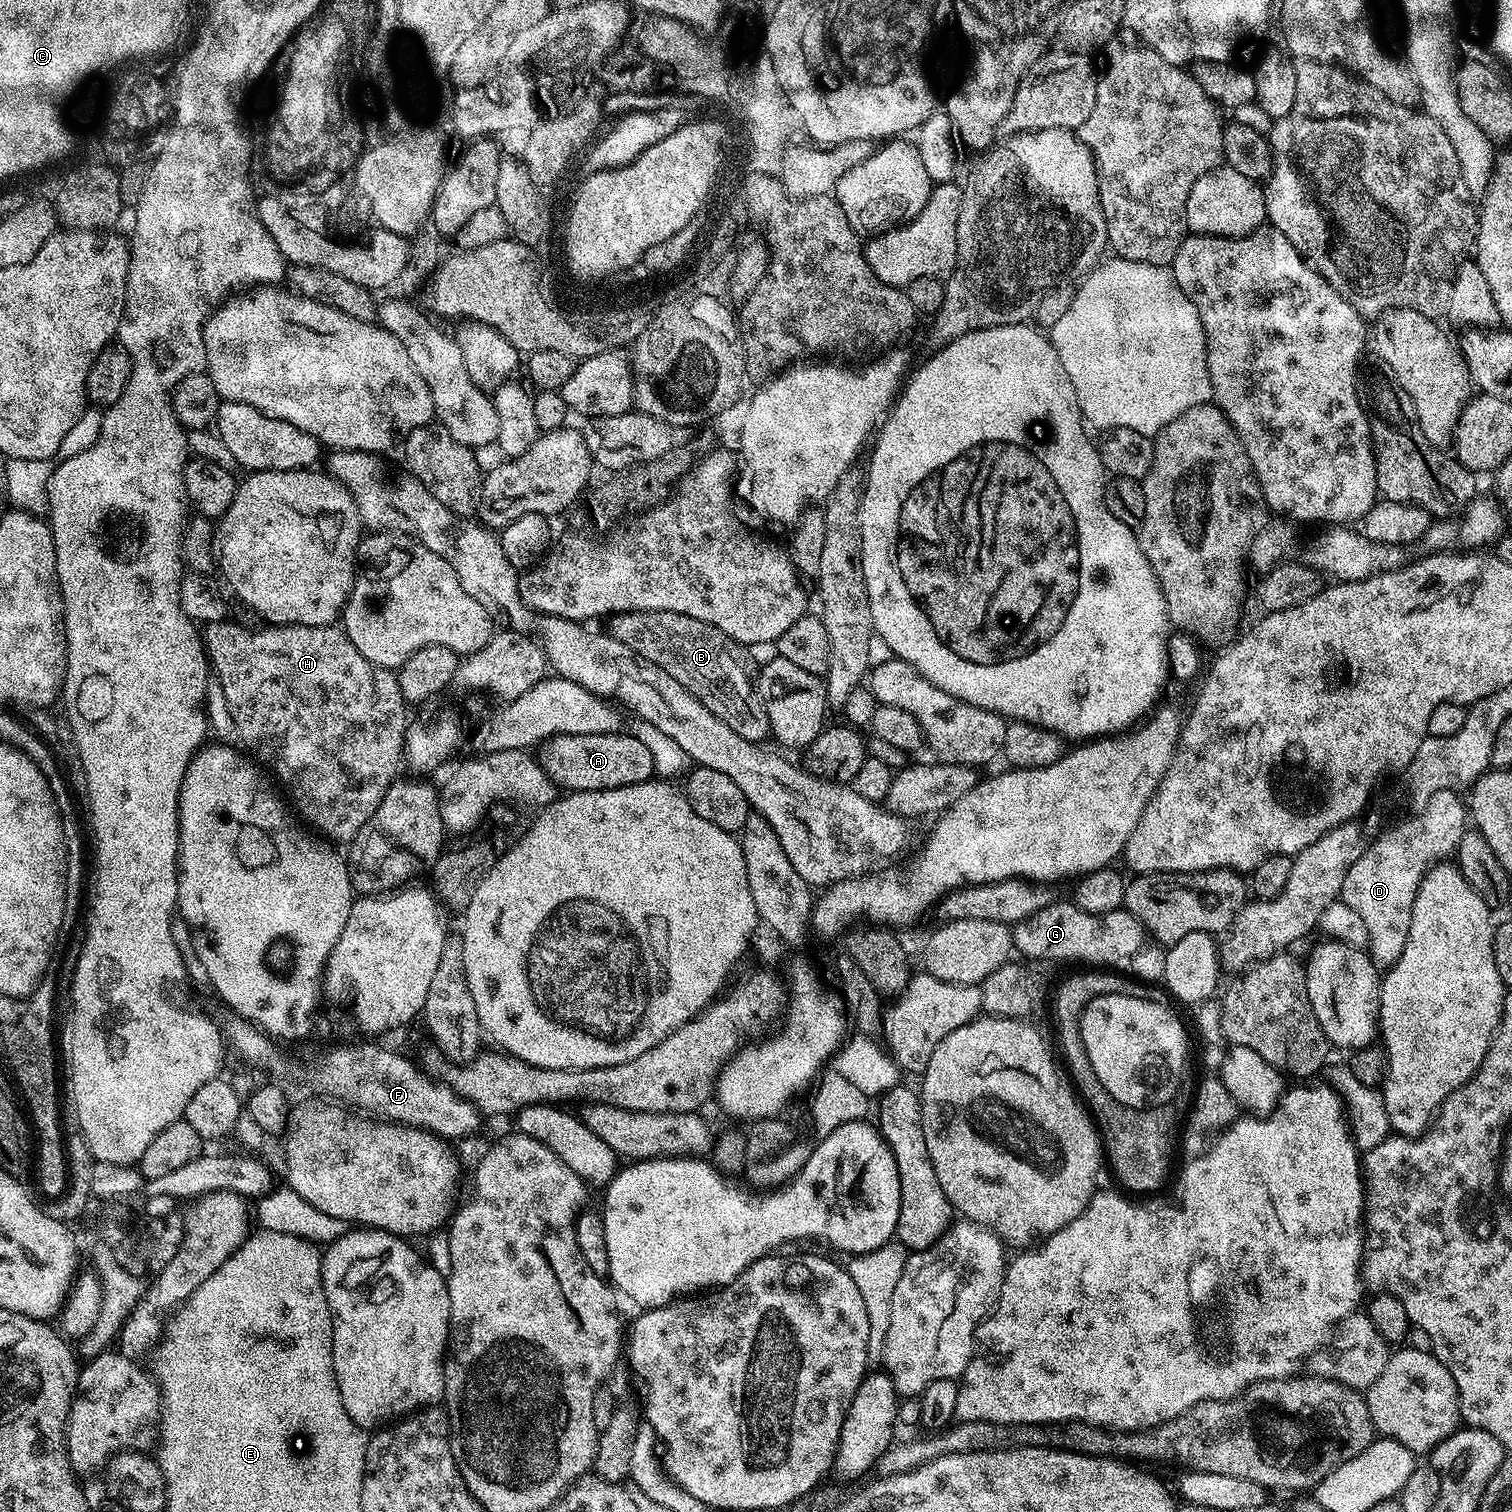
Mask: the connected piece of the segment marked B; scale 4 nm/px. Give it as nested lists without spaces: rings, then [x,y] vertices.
[[[629,610],[613,615],[610,623],[612,623],[610,635],[618,638],[618,642],[630,646],[630,650],[634,650],[634,654],[641,660],[648,660],[654,666],[666,670],[666,674],[670,674],[674,682],[678,682],[683,688],[690,690],[694,698],[701,700],[706,710],[710,710],[710,714],[722,718],[722,722],[726,722],[726,726],[730,726],[734,734],[753,742],[764,742],[764,739],[766,741],[769,739],[768,719],[764,713],[764,705],[761,704],[759,695],[754,691],[753,677],[751,675],[748,677],[747,670],[740,665],[740,660],[736,657],[735,650],[737,649],[734,647],[734,641],[729,636],[722,634],[717,628],[712,628],[706,622],[698,622],[698,618],[690,618],[686,614],[673,612]]]

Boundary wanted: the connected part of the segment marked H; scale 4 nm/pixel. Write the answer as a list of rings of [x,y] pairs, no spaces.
[[[297,624],[276,626],[276,676],[272,676],[272,672],[268,672],[268,668],[260,668],[260,648],[252,648],[252,636],[248,636],[248,640],[222,640],[217,634],[210,634],[210,636],[205,635],[203,637],[203,642],[208,663],[214,673],[214,679],[220,683],[222,694],[226,696],[226,706],[230,708],[230,718],[234,718],[234,726],[238,726],[240,744],[243,747],[248,747],[249,750],[247,749],[247,751],[269,773],[272,771],[288,787],[288,792],[292,795],[293,805],[291,804],[291,807],[295,809],[298,816],[298,811],[300,811],[301,817],[299,816],[299,819],[305,825],[313,824],[313,826],[308,826],[311,826],[317,833],[323,834],[332,842],[337,842],[336,840],[350,842],[353,840],[355,835],[358,834],[359,828],[370,818],[375,807],[382,802],[386,790],[392,784],[392,781],[397,779],[399,772],[396,771],[399,770],[400,764],[402,765],[406,735],[406,723],[404,724],[406,701],[402,698],[402,690],[398,686],[395,675],[389,669],[377,668],[375,664],[370,663],[366,658],[362,658],[362,654],[358,654],[358,650],[350,642],[348,636],[336,626],[327,628],[322,626],[307,628]]]

